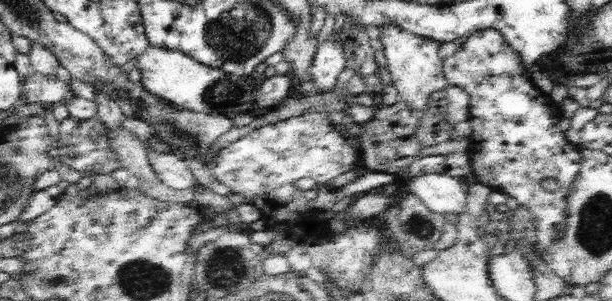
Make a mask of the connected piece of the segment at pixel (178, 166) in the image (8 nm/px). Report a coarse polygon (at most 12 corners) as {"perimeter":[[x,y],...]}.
{"perimeter":[[148,149],[147,159],[163,184],[197,190],[188,159]]}

